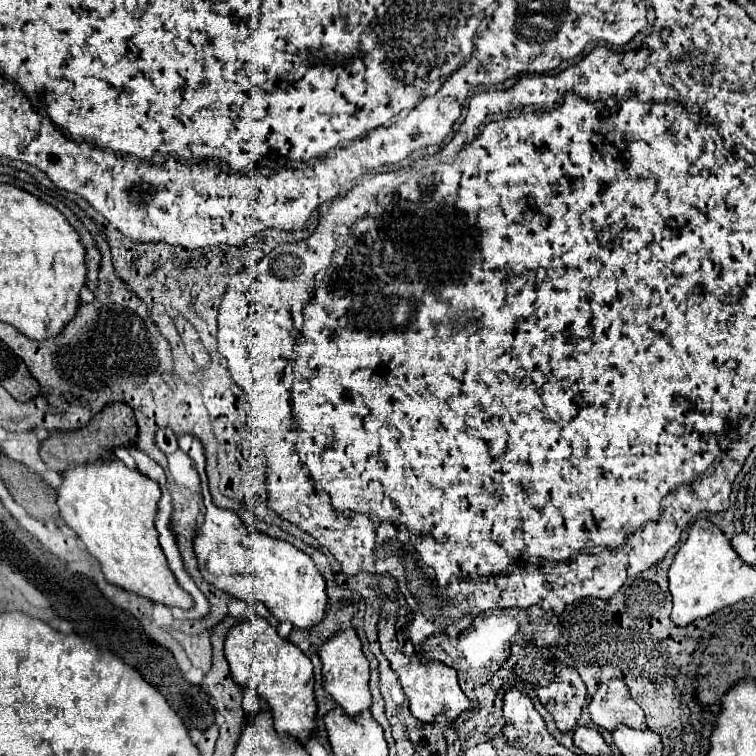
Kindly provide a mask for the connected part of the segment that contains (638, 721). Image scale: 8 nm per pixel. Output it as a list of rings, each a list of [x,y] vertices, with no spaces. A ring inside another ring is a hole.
[[[618,679],[598,687],[588,705],[588,713],[598,727],[610,733],[620,723],[634,729],[648,729],[644,711],[630,699],[630,693]]]

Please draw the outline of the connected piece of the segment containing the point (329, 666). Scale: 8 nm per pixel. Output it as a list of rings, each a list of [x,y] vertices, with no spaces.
[[[356,629],[338,631],[330,639],[324,641],[320,647],[320,659],[322,659],[322,675],[324,675],[324,689],[334,697],[334,701],[350,715],[356,717],[364,709],[370,707],[370,691],[368,691],[368,659],[362,653],[362,643],[358,639]]]

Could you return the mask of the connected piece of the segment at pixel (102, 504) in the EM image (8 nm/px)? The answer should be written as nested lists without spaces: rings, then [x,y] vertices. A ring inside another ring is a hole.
[[[98,459],[70,465],[62,473],[56,503],[62,519],[76,531],[90,555],[98,559],[106,581],[150,601],[190,609],[192,599],[178,585],[158,543],[158,531],[154,527],[158,497],[160,487],[154,479],[128,469],[120,459]]]

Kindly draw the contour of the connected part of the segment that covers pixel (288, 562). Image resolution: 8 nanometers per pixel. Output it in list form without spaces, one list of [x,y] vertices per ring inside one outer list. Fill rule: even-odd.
[[[182,433],[178,435],[178,445],[192,457],[202,479],[206,515],[202,525],[196,527],[196,537],[192,539],[202,577],[228,595],[240,597],[248,603],[264,603],[278,621],[290,621],[298,629],[308,629],[318,623],[324,615],[328,597],[324,591],[324,579],[316,571],[314,561],[282,539],[250,531],[238,513],[226,513],[226,509],[216,507],[208,491],[204,443],[190,433]]]

